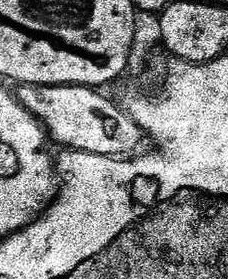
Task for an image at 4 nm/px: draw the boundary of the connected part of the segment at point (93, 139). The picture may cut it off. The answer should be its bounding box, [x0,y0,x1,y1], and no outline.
[18,86,150,160]

